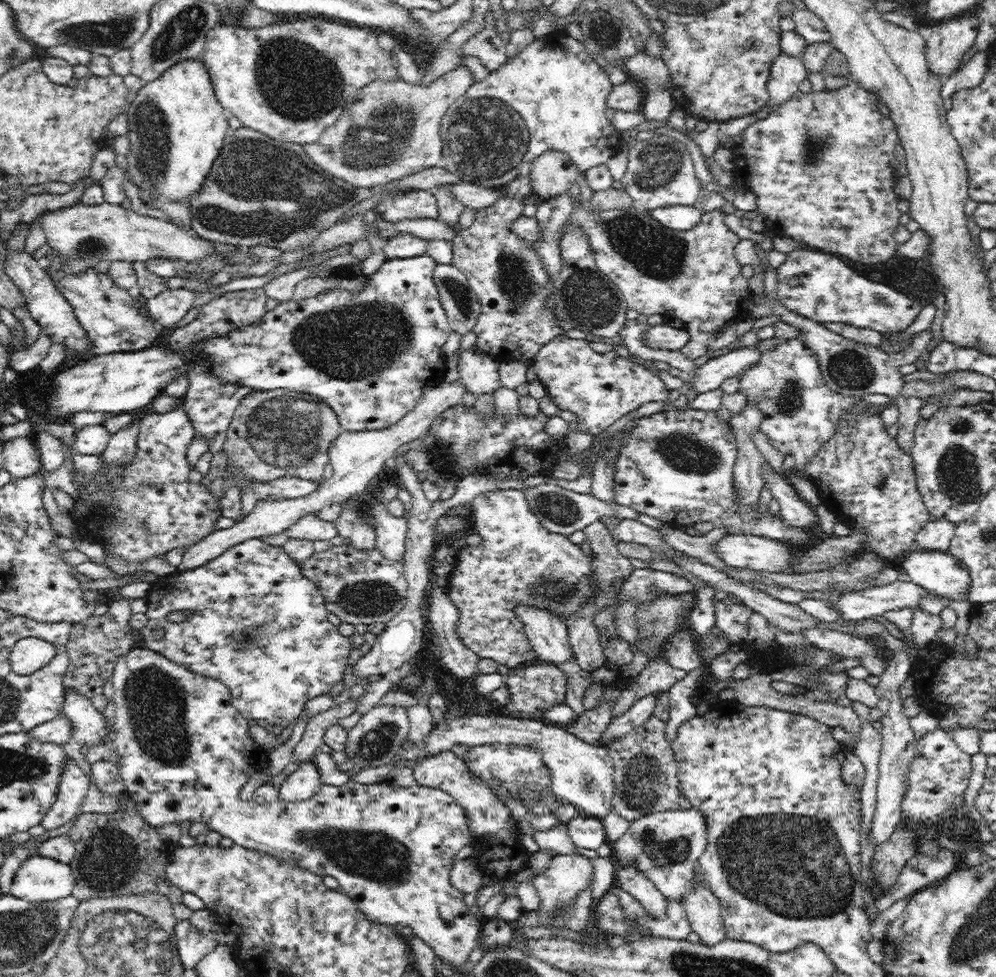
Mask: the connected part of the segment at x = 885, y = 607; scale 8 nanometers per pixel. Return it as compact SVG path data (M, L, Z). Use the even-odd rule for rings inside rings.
M895 581L882 586L873 586L851 591L839 596L837 609L845 620L860 621L872 616L882 616L888 611L907 607L917 609L920 601L930 595L912 581Z

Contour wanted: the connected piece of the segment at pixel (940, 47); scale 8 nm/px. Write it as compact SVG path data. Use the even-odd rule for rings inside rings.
M964 13L959 17L938 22L932 27L932 34L925 44L925 58L931 74L936 74L942 84L960 68L963 55L967 50L974 47L978 26L980 26L980 20L976 15Z

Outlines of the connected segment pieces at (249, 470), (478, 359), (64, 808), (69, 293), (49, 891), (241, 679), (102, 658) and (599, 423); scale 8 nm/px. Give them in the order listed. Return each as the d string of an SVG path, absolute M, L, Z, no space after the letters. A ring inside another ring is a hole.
M274 389L268 391L250 391L237 406L233 419L229 424L226 439L223 443L223 451L227 456L225 474L214 479L209 485L209 491L216 497L222 488L224 478L233 472L234 476L239 472L244 478L268 482L282 478L282 476L296 476L302 479L320 479L323 476L324 466L329 462L328 448L340 432L337 414L329 404L322 400L303 400L296 391L288 389Z
M476 344L459 352L457 369L460 383L476 398L484 393L493 394L500 387L499 362L492 355L482 352Z
M68 758L60 774L56 800L41 823L45 830L58 828L79 815L88 786L90 777L84 774L74 759Z
M90 267L81 272L79 275L76 273L66 273L66 271L52 271L47 270L51 276L56 288L66 297L66 300L72 305L73 313L77 316L84 330L86 330L88 338L91 339L92 352L101 355L117 352L136 352L153 345L158 341L160 336L160 328L156 322L150 321L144 313L138 311L138 307L134 305L134 298L128 292L128 289L120 288L114 279L110 277L109 271L102 273L95 267Z
M32 854L13 876L10 892L28 902L60 900L72 895L74 884L76 879L69 864Z
M250 538L245 542L232 546L226 550L221 556L210 560L208 564L202 564L198 568L192 570L184 570L160 576L156 581L151 583L150 589L145 598L148 604L148 611L145 613L148 617L148 624L141 628L140 634L144 640L144 644L158 654L165 656L168 660L188 668L191 672L204 677L210 677L226 685L231 692L231 701L238 709L238 712L246 719L266 720L271 725L283 726L286 728L288 724L296 722L302 711L304 712L304 704L308 700L312 700L320 694L330 693L333 686L344 679L345 669L348 665L348 654L352 650L351 637L343 636L338 631L338 626L328 621L329 611L326 609L322 594L319 592L318 585L312 580L307 580L303 576L301 566L292 560L282 547L269 546L258 538ZM178 610L189 610L191 615L184 622L170 622L167 615L170 612L178 612ZM156 628L164 630L164 636L154 639L152 632Z
M130 599L111 604L105 615L92 615L82 622L73 623L67 642L70 666L64 674L63 685L67 691L76 691L89 699L102 694L104 684L112 678L119 656L128 654L133 648L134 629L129 620L132 616Z
M566 335L542 345L532 364L538 379L560 410L570 410L578 417L577 427L598 436L616 420L646 402L664 402L669 389L641 363L622 357L615 350L598 353L590 348L585 336L572 340Z

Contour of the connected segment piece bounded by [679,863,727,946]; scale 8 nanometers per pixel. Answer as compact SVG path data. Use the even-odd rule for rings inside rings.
M699 863L694 866L694 884L680 898L691 929L706 946L714 946L726 940L721 917L721 904L716 895L703 885Z

